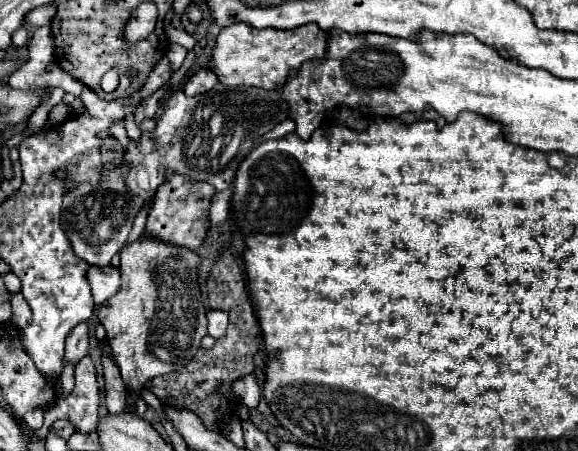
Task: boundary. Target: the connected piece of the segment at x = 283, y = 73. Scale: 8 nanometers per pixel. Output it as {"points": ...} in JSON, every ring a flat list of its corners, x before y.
{"points":[[235,23,221,29,211,51,209,69,223,85,247,85,261,89,279,89,285,85,289,69,299,69,303,61,325,53,327,33,317,25,303,25,297,29,255,29,247,23]]}

